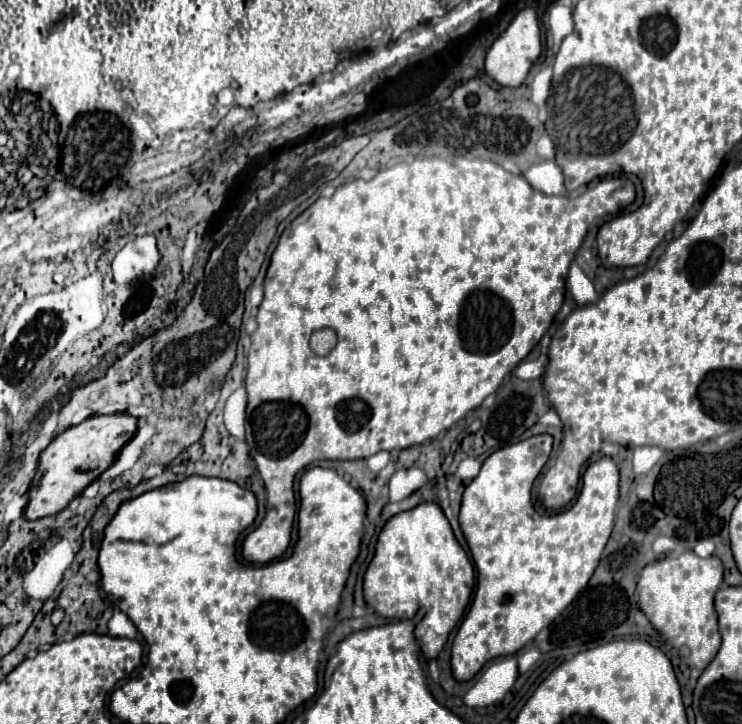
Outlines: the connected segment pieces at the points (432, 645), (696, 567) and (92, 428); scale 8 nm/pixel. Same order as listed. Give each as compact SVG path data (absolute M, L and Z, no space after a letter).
M424 501L408 511L396 513L382 527L374 557L364 573L364 599L378 615L390 619L412 619L420 609L419 601L422 601L426 615L416 627L416 639L426 659L432 659L440 653L450 631L464 615L475 577L474 566L456 541L440 505Z
M684 551L676 557L668 555L642 569L638 581L640 609L646 613L654 629L674 647L686 647L686 663L696 669L706 669L718 653L720 633L714 611L714 593L722 583L724 567L718 557L698 557L694 551Z
M126 413L88 417L86 421L60 433L40 455L36 475L28 489L28 503L24 507L24 517L34 521L40 517L56 515L74 497L78 497L84 487L94 481L106 467L114 463L116 453L134 437L136 419Z

